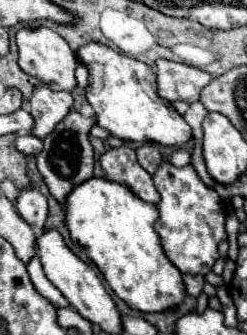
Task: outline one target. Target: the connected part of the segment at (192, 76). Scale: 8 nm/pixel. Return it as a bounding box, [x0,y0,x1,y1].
[156,59,210,103]

